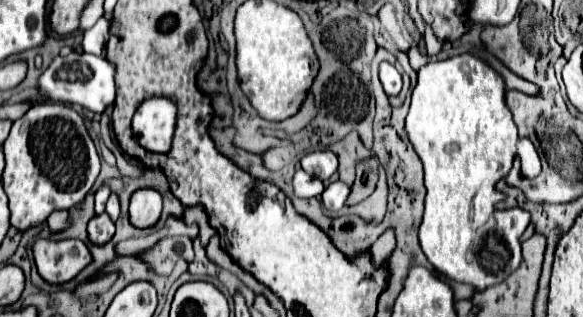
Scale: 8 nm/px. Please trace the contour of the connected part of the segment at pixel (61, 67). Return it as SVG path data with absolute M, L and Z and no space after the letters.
M70 53L66 57L54 57L52 63L38 77L38 89L48 97L48 101L62 101L68 105L82 105L94 113L102 113L110 103L114 103L114 65L104 57L90 53Z

